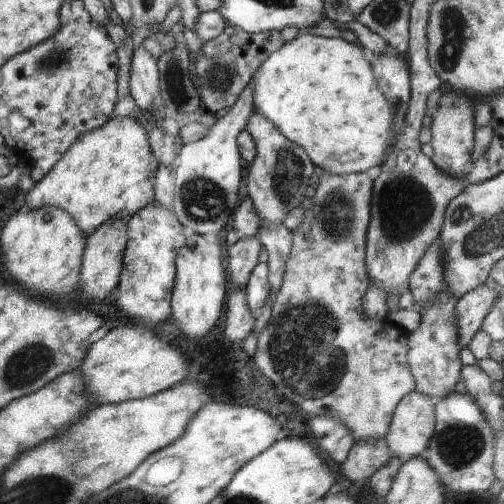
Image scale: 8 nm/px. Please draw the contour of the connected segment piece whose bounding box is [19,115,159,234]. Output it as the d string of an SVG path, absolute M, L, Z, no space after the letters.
M136 115L112 117L106 124L82 135L34 188L26 193L26 203L19 212L26 213L40 205L52 205L69 212L82 232L93 233L103 222L116 217L131 217L144 206L154 202L155 174L158 160L149 145L148 126L143 126Z

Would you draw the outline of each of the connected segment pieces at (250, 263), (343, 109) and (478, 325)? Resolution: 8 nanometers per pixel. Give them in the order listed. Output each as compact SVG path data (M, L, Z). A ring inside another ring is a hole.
M258 236L239 239L228 247L228 283L245 288L251 272L259 263L258 258L263 246Z
M299 32L294 40L284 43L284 46L280 50L276 50L274 54L270 54L268 60L264 60L264 64L261 64L260 68L256 69L251 80L252 88L254 88L254 112L260 112L260 115L268 118L269 122L274 124L280 134L284 134L288 140L292 140L294 144L298 144L298 146L304 148L304 152L308 154L310 160L316 166L324 168L325 172L340 176L346 176L354 172L374 173L385 161L388 154L391 153L392 145L395 143L396 132L394 132L394 124L392 124L393 110L391 109L391 105L388 104L386 96L376 86L372 65L364 58L364 53L365 50L361 46L354 46L354 44L346 42L341 37L326 38Z
M482 284L466 292L456 302L456 318L460 332L460 348L468 346L472 337L482 328L484 318L496 304L500 290L494 290Z

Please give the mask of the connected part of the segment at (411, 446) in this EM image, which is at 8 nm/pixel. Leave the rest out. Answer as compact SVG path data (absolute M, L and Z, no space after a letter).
M412 390L400 400L385 436L393 456L414 458L423 454L436 426L434 406L442 399L422 396Z

